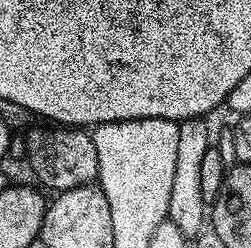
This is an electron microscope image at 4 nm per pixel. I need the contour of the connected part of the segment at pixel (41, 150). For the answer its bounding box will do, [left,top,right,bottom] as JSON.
[24,125,98,193]

